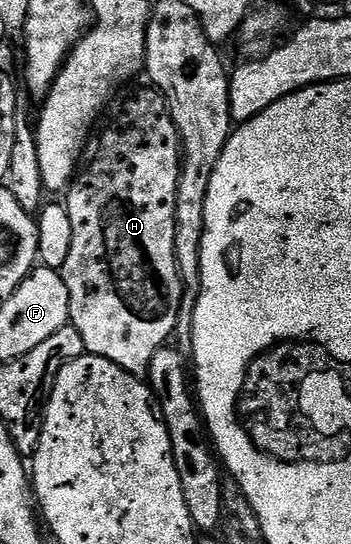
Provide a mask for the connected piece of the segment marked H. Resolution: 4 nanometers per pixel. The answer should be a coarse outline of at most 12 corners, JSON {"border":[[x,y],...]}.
{"border":[[139,91],[63,205],[86,351],[148,375],[174,337],[181,140]]}

